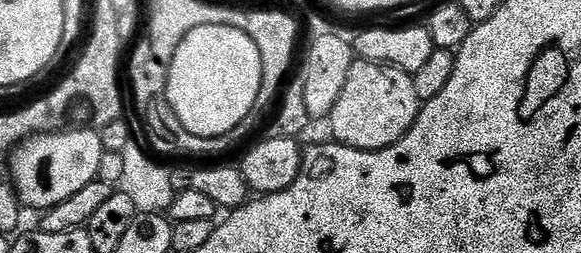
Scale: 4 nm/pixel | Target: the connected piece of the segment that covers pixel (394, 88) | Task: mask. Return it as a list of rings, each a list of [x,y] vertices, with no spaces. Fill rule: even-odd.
[[[356,60],[350,68],[350,76],[346,76],[346,88],[342,88],[338,104],[334,104],[330,119],[331,137],[359,150],[385,150],[415,124],[421,109],[414,77],[409,71],[383,62]]]

